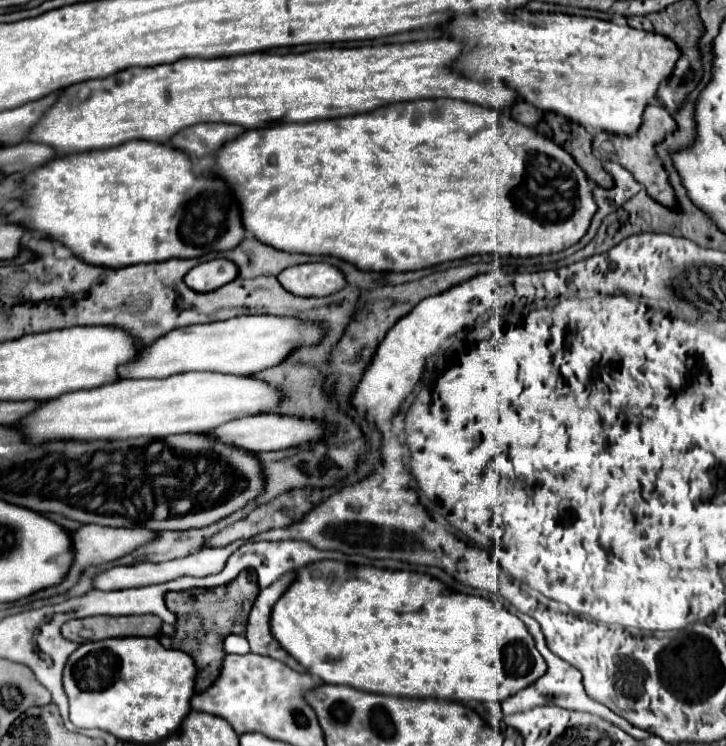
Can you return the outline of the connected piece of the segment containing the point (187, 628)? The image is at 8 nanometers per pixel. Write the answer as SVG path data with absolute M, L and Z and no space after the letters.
M252 569L242 571L234 581L230 581L224 587L214 587L214 589L200 589L202 595L196 593L196 597L188 595L188 591L182 593L166 593L166 607L176 615L176 631L172 637L160 637L160 641L166 647L182 649L186 651L196 667L198 667L198 677L196 677L196 693L206 691L220 675L222 661L226 657L226 651L222 647L224 639L230 633L244 633L246 623L248 623L248 613L260 593L258 581Z

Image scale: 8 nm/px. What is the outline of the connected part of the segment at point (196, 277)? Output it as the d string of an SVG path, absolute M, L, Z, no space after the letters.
M214 259L208 263L200 263L192 271L188 271L184 283L196 293L210 293L236 279L236 275L238 269L234 263L230 263L228 259Z

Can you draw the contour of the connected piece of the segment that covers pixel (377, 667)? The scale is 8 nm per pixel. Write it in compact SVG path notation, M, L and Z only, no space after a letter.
M318 561L308 565L306 569L300 569L296 575L296 581L288 587L288 591L278 599L272 611L270 619L270 631L274 639L280 643L280 647L290 653L302 667L306 667L308 673L320 677L324 683L332 685L350 685L354 689L362 689L368 693L382 693L382 695L396 695L396 697L414 697L414 699L452 699L452 701L504 701L510 695L522 691L524 687L532 685L536 679L540 679L546 671L546 661L534 647L534 639L528 633L526 625L512 613L508 613L500 603L494 603L486 597L476 595L464 595L452 591L442 581L426 575L426 573L414 573L414 571L392 571L392 569L378 569L378 567L366 567L366 565L348 565L342 561Z

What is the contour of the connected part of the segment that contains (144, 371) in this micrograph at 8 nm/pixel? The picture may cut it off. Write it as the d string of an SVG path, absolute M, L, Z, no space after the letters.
M244 315L218 323L188 325L142 347L138 359L132 359L118 371L118 379L164 379L190 371L252 375L278 365L294 347L318 343L322 333L322 327L314 323L300 323L298 319L274 315Z

